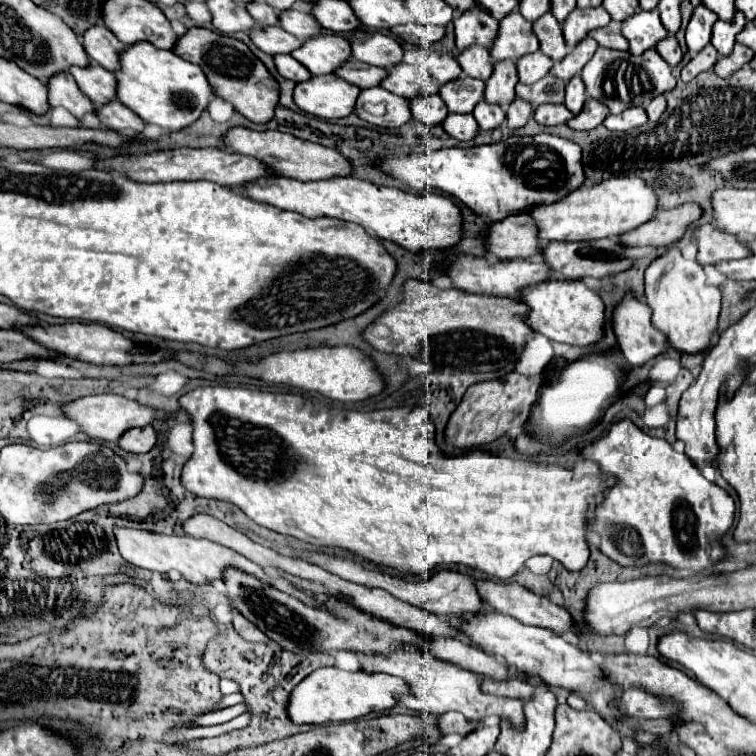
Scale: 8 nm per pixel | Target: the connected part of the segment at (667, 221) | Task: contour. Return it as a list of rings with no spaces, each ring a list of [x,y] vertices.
[[[685,203],[681,207],[669,209],[669,211],[659,211],[655,215],[653,221],[623,233],[619,237],[619,241],[623,245],[635,245],[635,247],[643,247],[643,245],[655,245],[655,247],[669,247],[673,243],[677,243],[687,229],[693,227],[693,223],[703,215],[703,207],[695,205],[695,203]]]

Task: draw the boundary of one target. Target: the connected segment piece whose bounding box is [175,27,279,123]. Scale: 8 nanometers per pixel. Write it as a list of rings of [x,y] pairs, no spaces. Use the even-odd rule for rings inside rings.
[[[193,27],[185,37],[179,37],[175,53],[185,61],[199,65],[205,71],[215,93],[229,101],[243,117],[253,123],[269,123],[273,119],[273,111],[279,103],[279,83],[243,41],[211,29]]]

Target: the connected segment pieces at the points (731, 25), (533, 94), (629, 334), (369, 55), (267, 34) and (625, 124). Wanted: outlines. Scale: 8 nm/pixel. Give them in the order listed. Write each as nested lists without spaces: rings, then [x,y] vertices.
[[[735,13],[733,21],[717,21],[713,25],[713,37],[711,37],[711,43],[713,47],[719,51],[719,55],[727,55],[731,53],[733,45],[735,45],[735,35],[743,31],[743,25],[745,25],[745,17],[743,13]]]
[[[547,75],[543,77],[541,81],[537,81],[535,85],[523,85],[523,83],[517,83],[517,95],[531,103],[533,107],[539,107],[543,103],[563,103],[563,97],[565,97],[565,83],[559,81],[557,77],[553,75]]]
[[[625,295],[619,301],[613,313],[613,331],[631,367],[641,367],[673,349],[665,335],[653,327],[651,309],[633,295]]]
[[[353,31],[351,49],[353,59],[383,69],[391,69],[391,65],[397,65],[403,59],[403,47],[393,37],[383,35],[381,31]]]
[[[275,25],[275,27],[259,27],[253,29],[251,33],[251,41],[267,55],[281,55],[281,53],[291,53],[295,49],[299,49],[299,45],[303,45],[303,41],[299,41],[295,35],[287,33],[283,27]]]
[[[631,107],[619,115],[609,115],[603,125],[611,131],[629,131],[639,125],[645,125],[647,121],[649,119],[647,119],[647,113],[643,107]]]

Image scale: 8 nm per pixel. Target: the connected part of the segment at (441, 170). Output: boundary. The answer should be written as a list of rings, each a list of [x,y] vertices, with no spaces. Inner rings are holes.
[[[555,135],[509,137],[495,145],[481,145],[471,149],[439,149],[425,155],[391,157],[379,161],[379,167],[409,187],[423,191],[427,187],[439,189],[489,221],[499,221],[511,213],[529,211],[535,205],[555,203],[567,193],[575,191],[585,181],[583,151],[569,139]]]

